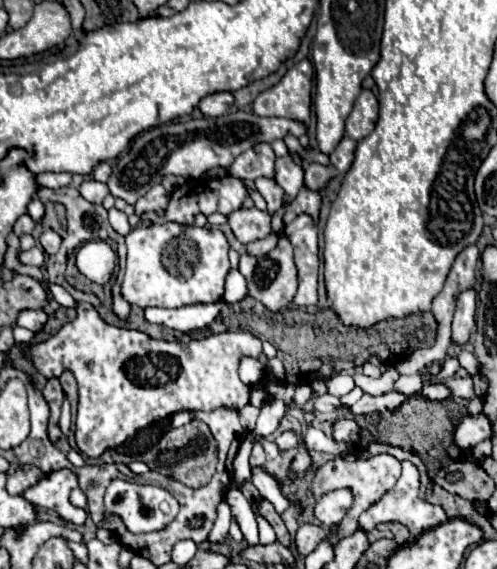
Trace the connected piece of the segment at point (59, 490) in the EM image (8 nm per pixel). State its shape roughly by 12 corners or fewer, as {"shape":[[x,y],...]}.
{"shape":[[54,470],[24,490],[40,508],[84,524],[86,510],[70,504],[78,476]]}

